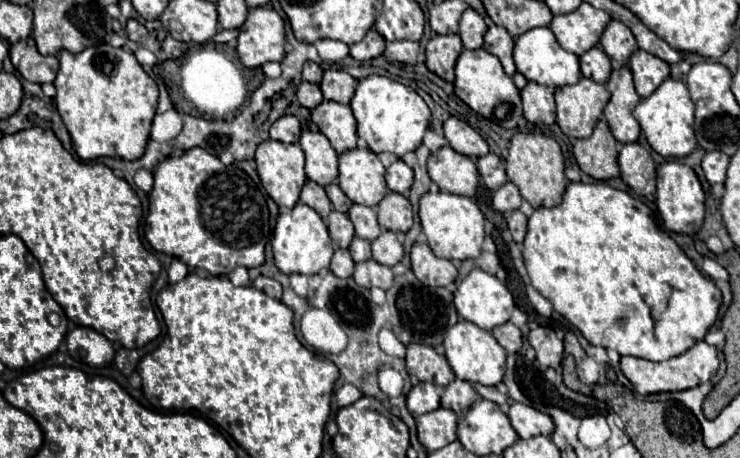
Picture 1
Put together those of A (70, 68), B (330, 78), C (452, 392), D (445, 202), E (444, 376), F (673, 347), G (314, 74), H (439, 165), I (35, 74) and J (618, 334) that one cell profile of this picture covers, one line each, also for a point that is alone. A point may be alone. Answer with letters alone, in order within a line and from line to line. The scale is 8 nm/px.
A
B
C
D
E
F J
G
H
I

